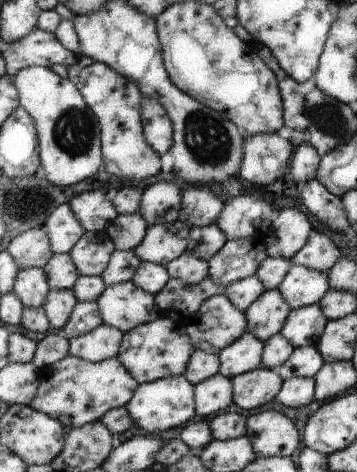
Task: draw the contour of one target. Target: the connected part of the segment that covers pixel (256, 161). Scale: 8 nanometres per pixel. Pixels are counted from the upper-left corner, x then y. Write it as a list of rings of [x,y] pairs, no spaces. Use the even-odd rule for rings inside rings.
[[[280,134],[245,135],[245,152],[239,177],[242,180],[268,186],[278,180],[288,166],[292,146]]]

